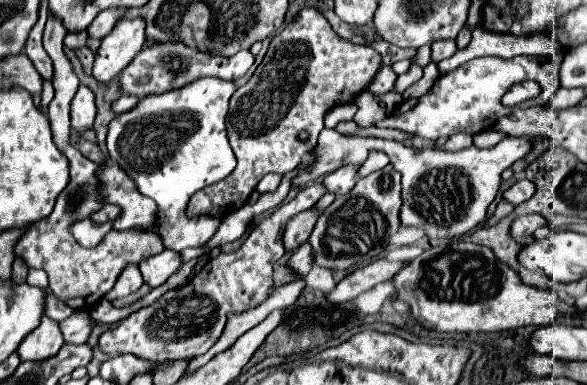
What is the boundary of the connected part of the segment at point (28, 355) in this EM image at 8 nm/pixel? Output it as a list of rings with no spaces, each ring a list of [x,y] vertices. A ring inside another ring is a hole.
[[[44,316],[40,326],[36,330],[32,330],[20,342],[20,348],[16,352],[20,354],[20,360],[40,362],[40,360],[48,360],[48,358],[56,356],[56,352],[62,348],[62,344],[64,344],[64,340],[62,340],[58,322]]]

